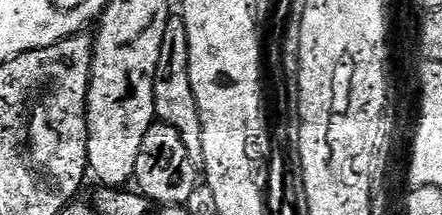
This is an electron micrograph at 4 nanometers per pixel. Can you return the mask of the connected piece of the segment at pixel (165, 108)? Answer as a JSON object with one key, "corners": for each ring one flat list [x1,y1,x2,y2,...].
{"corners":[[170,16,163,28,163,44,159,48,159,62,155,68,155,80,153,81,153,105,156,117,160,121,169,122,180,132,190,159,203,159,201,121,199,120,199,108,195,104,195,92,191,88,189,45,184,17]]}

